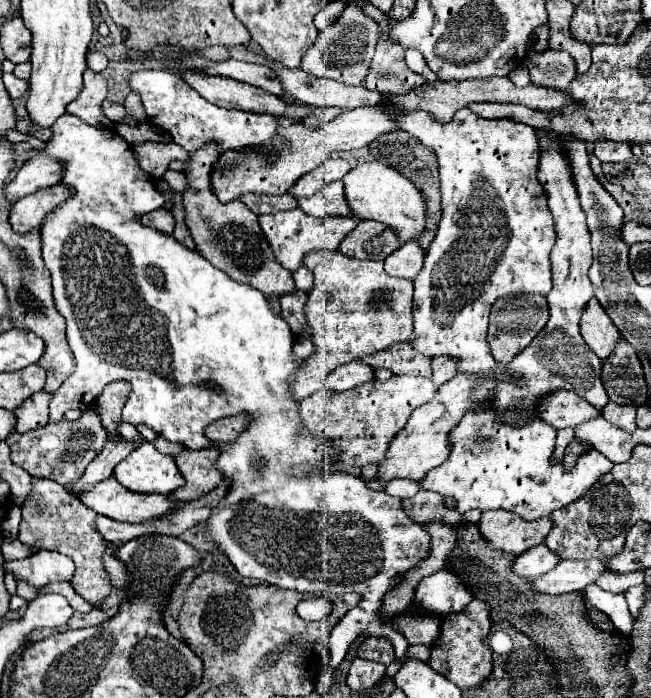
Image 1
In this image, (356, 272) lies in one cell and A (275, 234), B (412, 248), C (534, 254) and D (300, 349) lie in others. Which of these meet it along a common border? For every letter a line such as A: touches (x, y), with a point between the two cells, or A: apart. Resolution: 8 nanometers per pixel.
A: touches (317, 250)
B: touches (394, 276)
C: touches (412, 310)
D: touches (313, 350)

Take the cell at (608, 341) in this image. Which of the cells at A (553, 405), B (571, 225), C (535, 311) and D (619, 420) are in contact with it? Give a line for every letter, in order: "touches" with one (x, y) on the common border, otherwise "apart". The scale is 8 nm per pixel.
A: apart
B: touches (583, 337)
C: apart
D: apart

